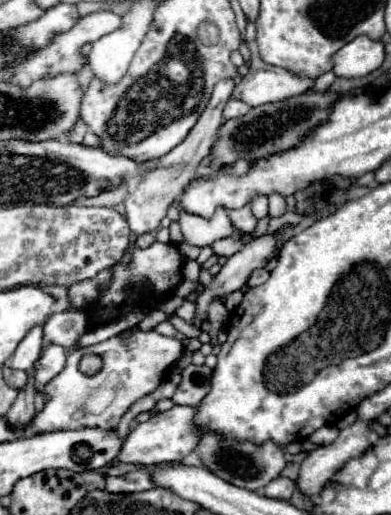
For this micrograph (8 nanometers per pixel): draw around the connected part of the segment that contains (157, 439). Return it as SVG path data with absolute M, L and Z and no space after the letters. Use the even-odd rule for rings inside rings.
M175 405L169 411L151 415L149 421L139 423L127 435L117 459L121 463L129 463L129 465L161 465L161 463L181 461L187 453L191 453L195 449L195 445L199 443L199 437L203 435L203 429L195 425L195 413L197 413L195 407Z

